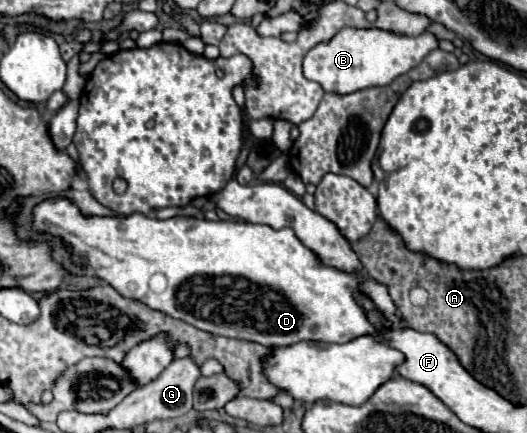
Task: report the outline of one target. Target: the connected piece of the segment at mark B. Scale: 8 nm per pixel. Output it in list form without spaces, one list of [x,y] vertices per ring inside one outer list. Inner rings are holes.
[[[378,28],[370,30],[340,30],[330,42],[318,44],[304,58],[304,76],[322,84],[326,92],[350,94],[354,90],[364,90],[366,86],[386,86],[394,78],[406,74],[410,68],[418,66],[422,58],[438,48],[438,40],[432,32],[422,32],[420,36],[406,38],[398,34],[390,34]]]

